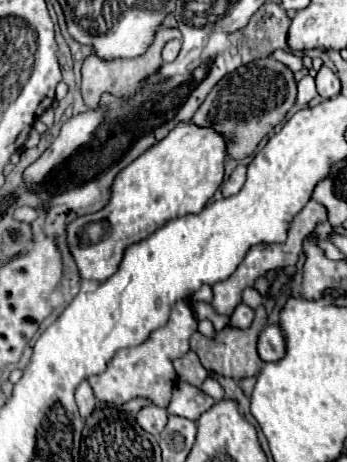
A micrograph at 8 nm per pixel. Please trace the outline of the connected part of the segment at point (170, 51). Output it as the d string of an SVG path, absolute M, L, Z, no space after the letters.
M169 40L165 44L165 48L163 48L163 60L165 62L173 62L177 58L179 50L181 50L181 40Z

